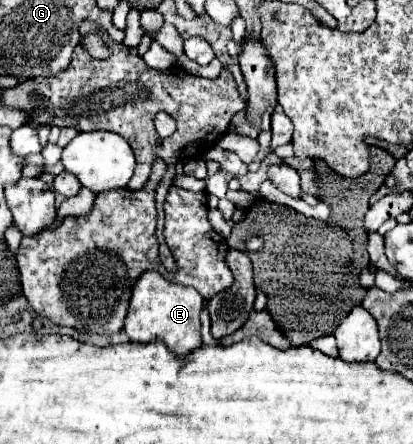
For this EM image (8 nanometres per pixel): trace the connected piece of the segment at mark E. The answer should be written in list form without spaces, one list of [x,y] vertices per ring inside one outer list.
[[[156,270],[144,272],[134,282],[130,304],[128,304],[128,314],[124,320],[124,332],[130,336],[132,342],[146,344],[152,340],[162,340],[174,354],[186,356],[188,352],[202,346],[202,338],[200,338],[202,302],[204,298],[198,294],[196,288],[168,282]]]

